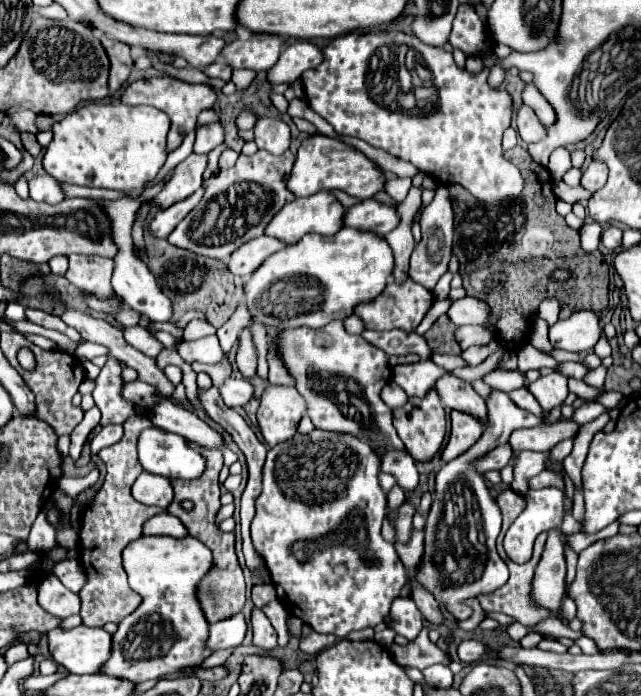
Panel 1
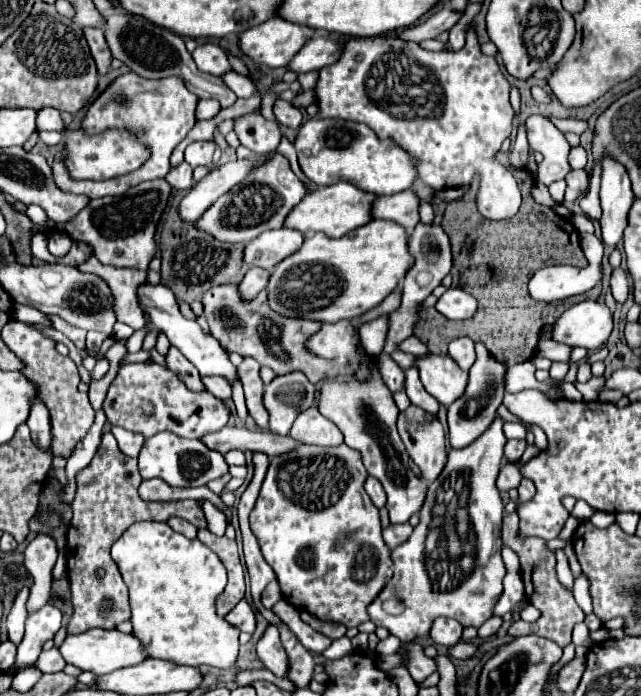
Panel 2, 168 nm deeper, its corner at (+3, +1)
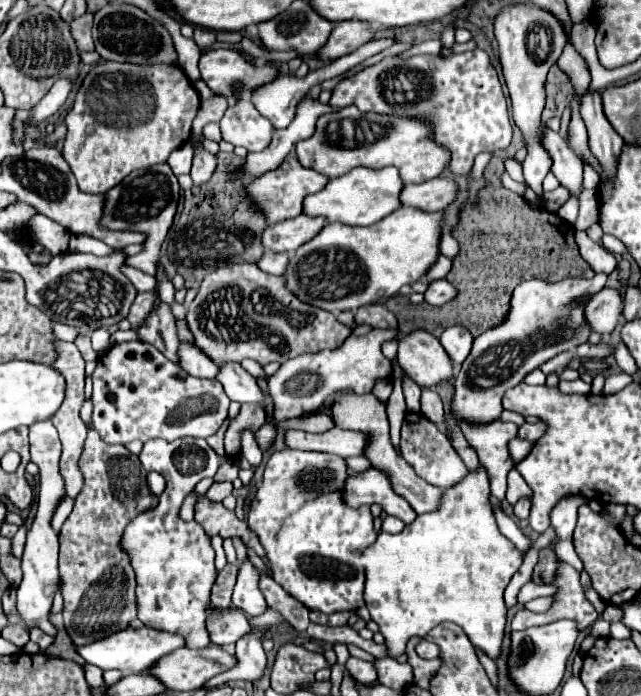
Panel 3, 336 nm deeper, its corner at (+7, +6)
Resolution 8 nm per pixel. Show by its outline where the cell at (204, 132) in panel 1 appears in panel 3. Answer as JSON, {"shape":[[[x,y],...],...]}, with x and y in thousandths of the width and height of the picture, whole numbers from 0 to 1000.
{"shape":[[[314,207],[301,210],[301,239],[298,239],[298,256],[304,264],[323,261],[335,247],[335,224],[323,218]]]}

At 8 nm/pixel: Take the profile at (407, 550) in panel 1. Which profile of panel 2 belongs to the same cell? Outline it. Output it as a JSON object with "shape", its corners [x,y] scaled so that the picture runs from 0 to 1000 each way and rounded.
{"shape":[[[638,751],[607,754],[604,760],[598,760],[598,774],[601,774],[607,789],[616,789],[616,786],[622,786],[641,769],[641,763],[644,763],[644,757]]]}

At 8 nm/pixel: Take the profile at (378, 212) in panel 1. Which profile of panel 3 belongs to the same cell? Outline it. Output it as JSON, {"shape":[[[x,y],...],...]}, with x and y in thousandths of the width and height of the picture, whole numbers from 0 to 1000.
{"shape":[[[676,256],[657,264],[635,264],[622,279],[626,296],[644,296],[660,305],[685,305],[707,290],[710,264],[697,256]]]}

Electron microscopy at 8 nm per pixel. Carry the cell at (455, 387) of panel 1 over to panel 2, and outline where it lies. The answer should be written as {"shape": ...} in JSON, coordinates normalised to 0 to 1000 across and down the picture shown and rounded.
{"shape":[[[669,507],[663,513],[651,513],[647,524],[666,565],[672,565],[688,582],[704,582],[722,568],[729,556],[729,536],[719,533],[719,527],[713,527],[700,510]]]}

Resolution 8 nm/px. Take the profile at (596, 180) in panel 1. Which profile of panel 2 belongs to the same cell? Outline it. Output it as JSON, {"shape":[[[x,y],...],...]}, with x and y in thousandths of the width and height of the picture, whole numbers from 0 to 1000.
{"shape":[[[891,246],[885,251],[885,274],[881,274],[881,289],[900,289],[903,283],[913,280],[916,274],[916,251],[913,246]]]}

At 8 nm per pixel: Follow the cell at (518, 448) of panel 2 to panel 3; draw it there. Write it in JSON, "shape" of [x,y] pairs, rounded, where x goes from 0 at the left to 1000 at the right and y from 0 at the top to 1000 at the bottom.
{"shape":[[[838,606],[838,609],[816,609],[810,612],[810,621],[807,621],[807,629],[816,629],[816,632],[825,632],[825,635],[835,635],[844,629],[844,624],[850,621],[850,609]]]}

